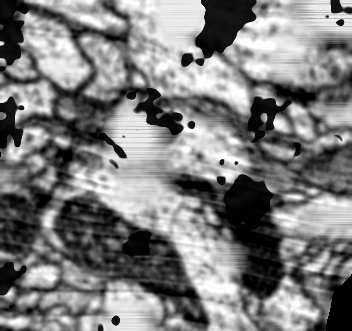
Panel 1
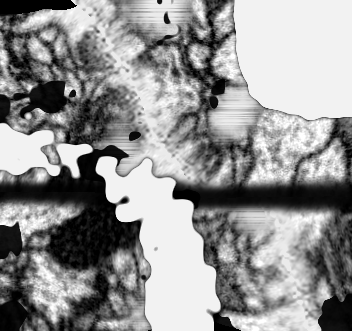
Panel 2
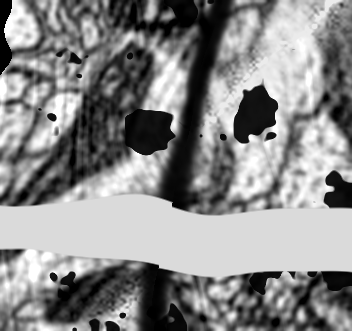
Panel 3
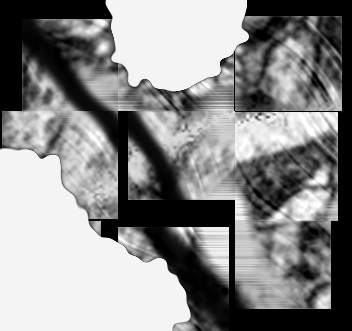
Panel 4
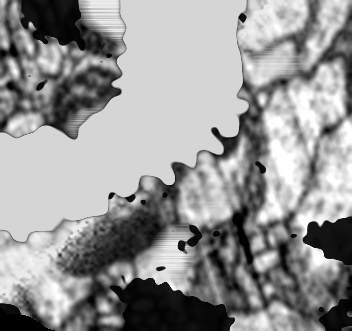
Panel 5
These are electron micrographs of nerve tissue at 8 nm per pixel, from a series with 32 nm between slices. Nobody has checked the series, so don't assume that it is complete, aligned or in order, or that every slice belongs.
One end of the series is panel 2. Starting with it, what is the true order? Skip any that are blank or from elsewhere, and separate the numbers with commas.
2, 5, 1, 3, 4

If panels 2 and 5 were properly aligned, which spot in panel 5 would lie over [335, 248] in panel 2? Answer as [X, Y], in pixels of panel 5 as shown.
[347, 278]

